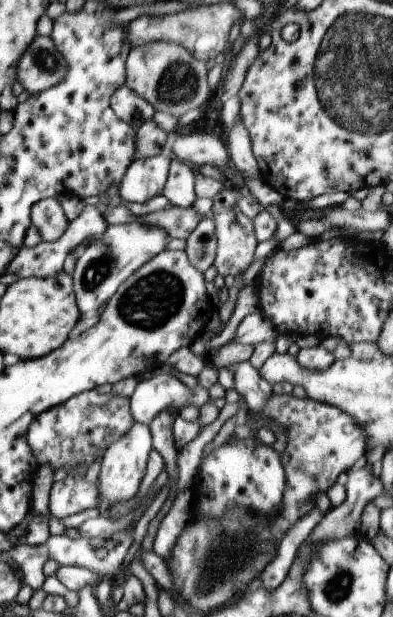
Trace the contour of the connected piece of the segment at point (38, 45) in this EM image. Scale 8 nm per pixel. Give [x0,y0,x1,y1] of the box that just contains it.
[16,35,68,95]

